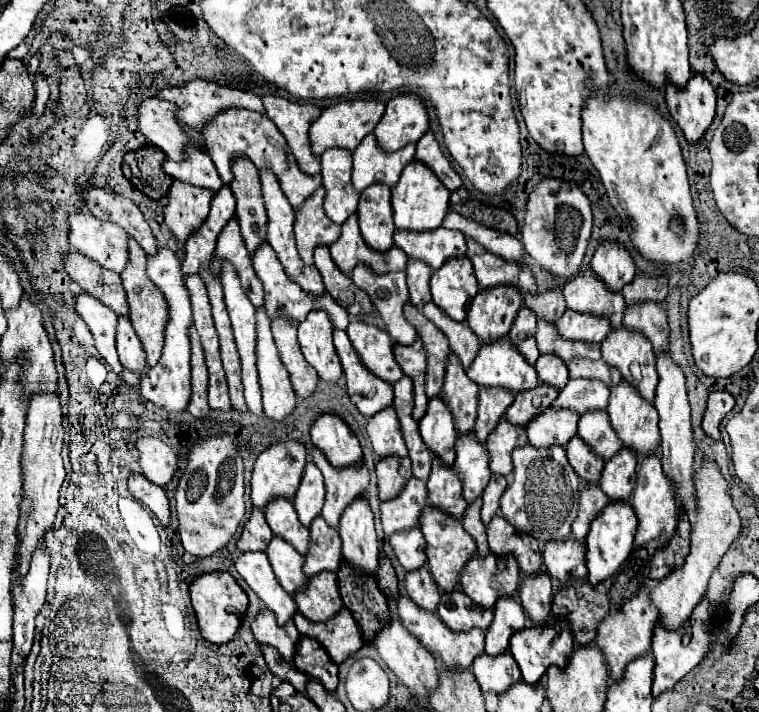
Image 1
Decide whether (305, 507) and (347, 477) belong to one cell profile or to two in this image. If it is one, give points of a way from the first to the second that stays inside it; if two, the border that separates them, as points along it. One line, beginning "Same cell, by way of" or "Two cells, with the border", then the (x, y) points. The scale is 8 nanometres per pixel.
Two cells, with the border (308, 460), (314, 462), (314, 464), (316, 464), (316, 466), (322, 471), (322, 476), (324, 479), (325, 502), (321, 511), (321, 515)

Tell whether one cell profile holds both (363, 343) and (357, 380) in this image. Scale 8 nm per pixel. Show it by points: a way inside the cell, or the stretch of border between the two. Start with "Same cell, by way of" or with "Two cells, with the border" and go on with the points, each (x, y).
Two cells, with the border (346, 330), (351, 345), (355, 353), (359, 354), (363, 365), (372, 374), (378, 376), (378, 378), (393, 385)

